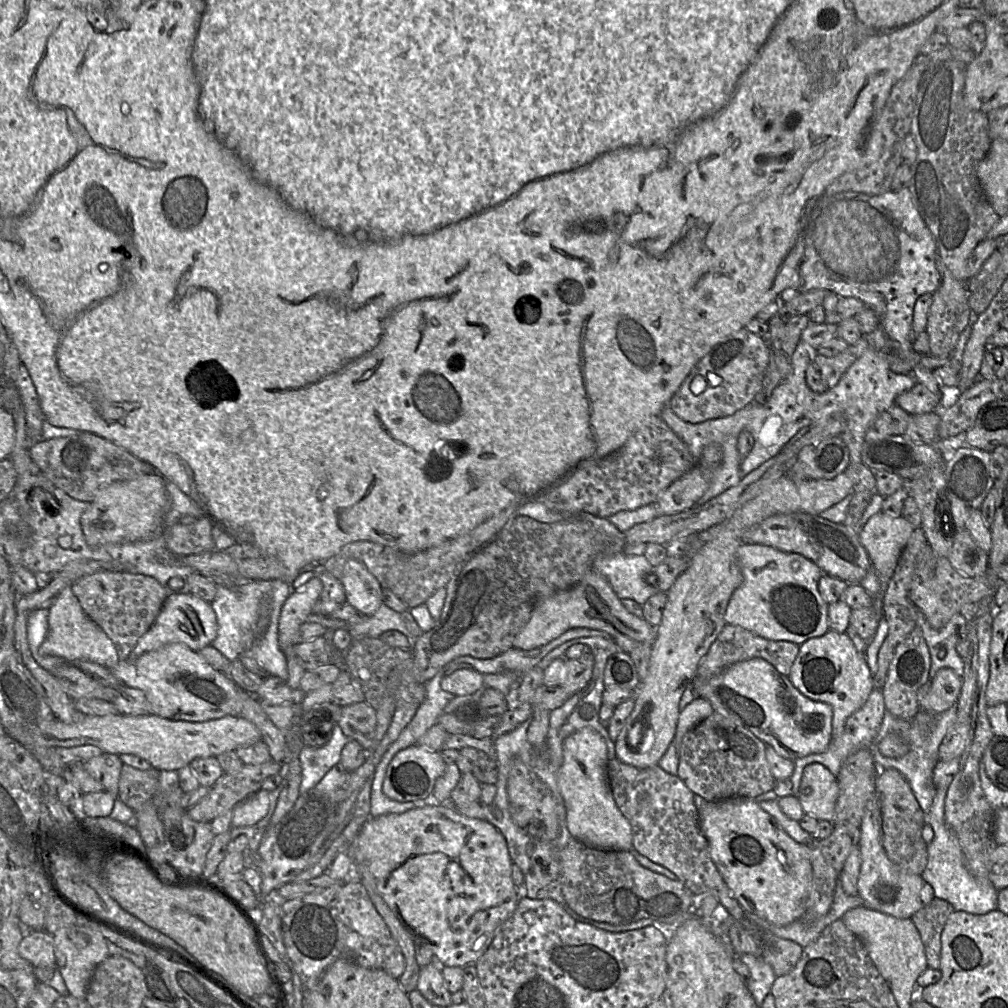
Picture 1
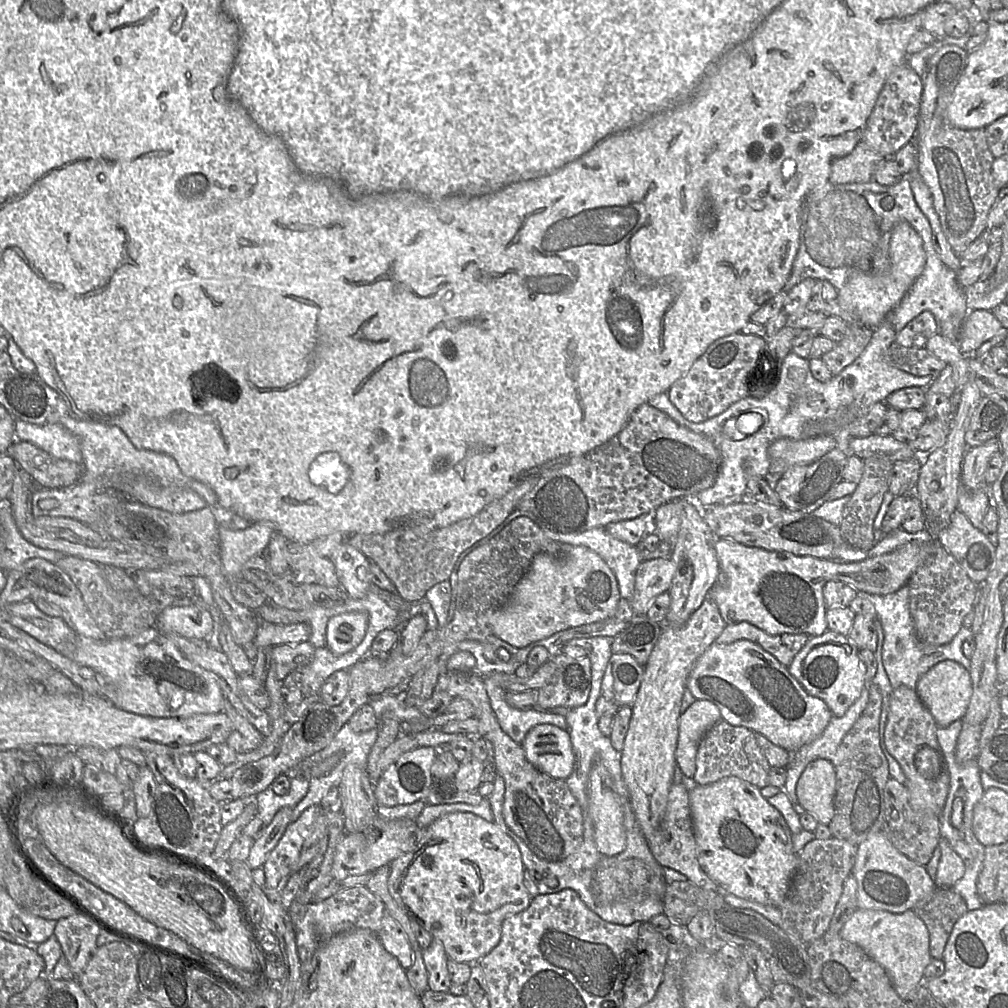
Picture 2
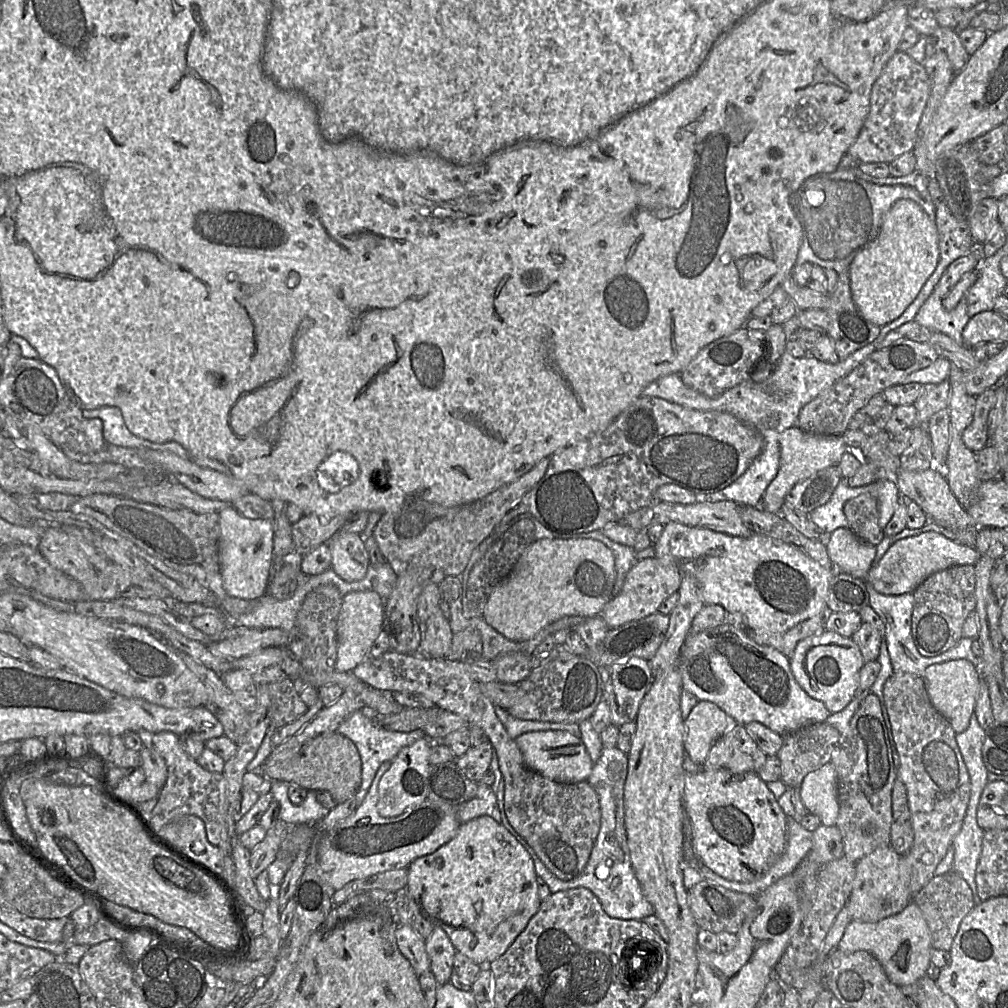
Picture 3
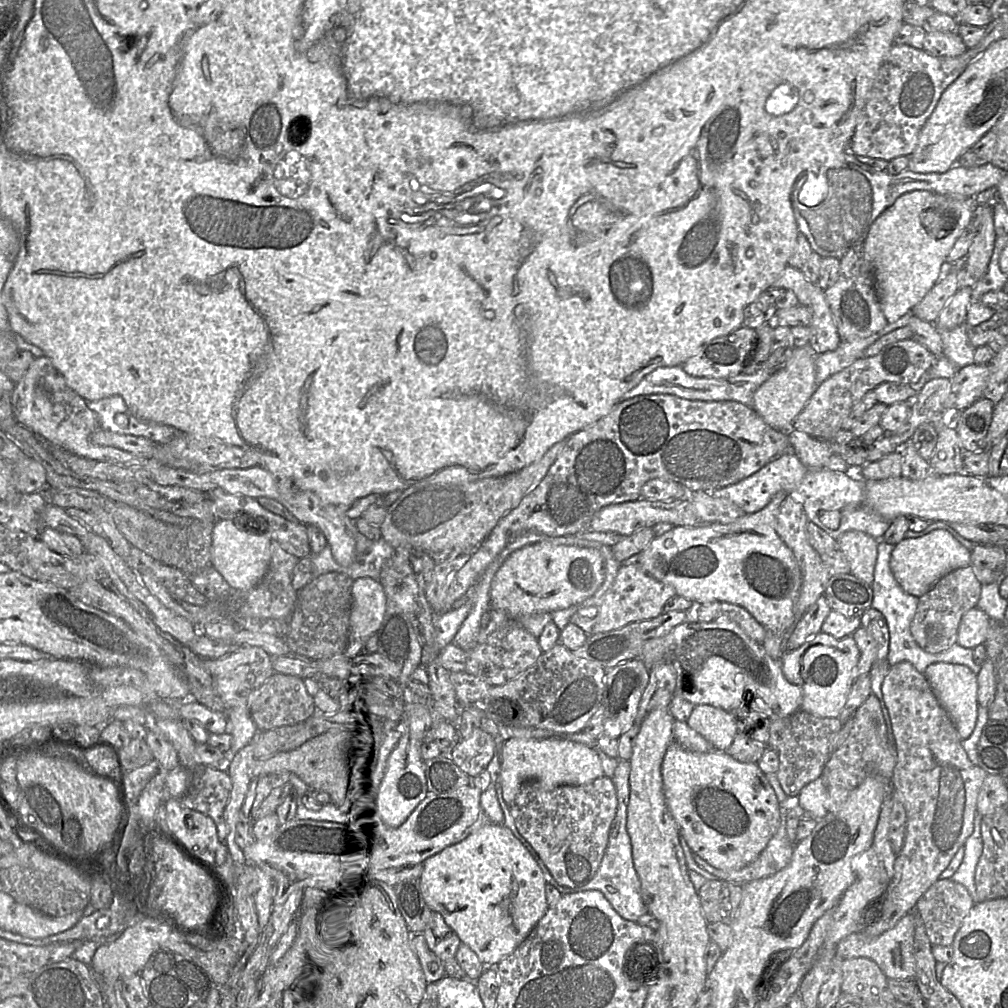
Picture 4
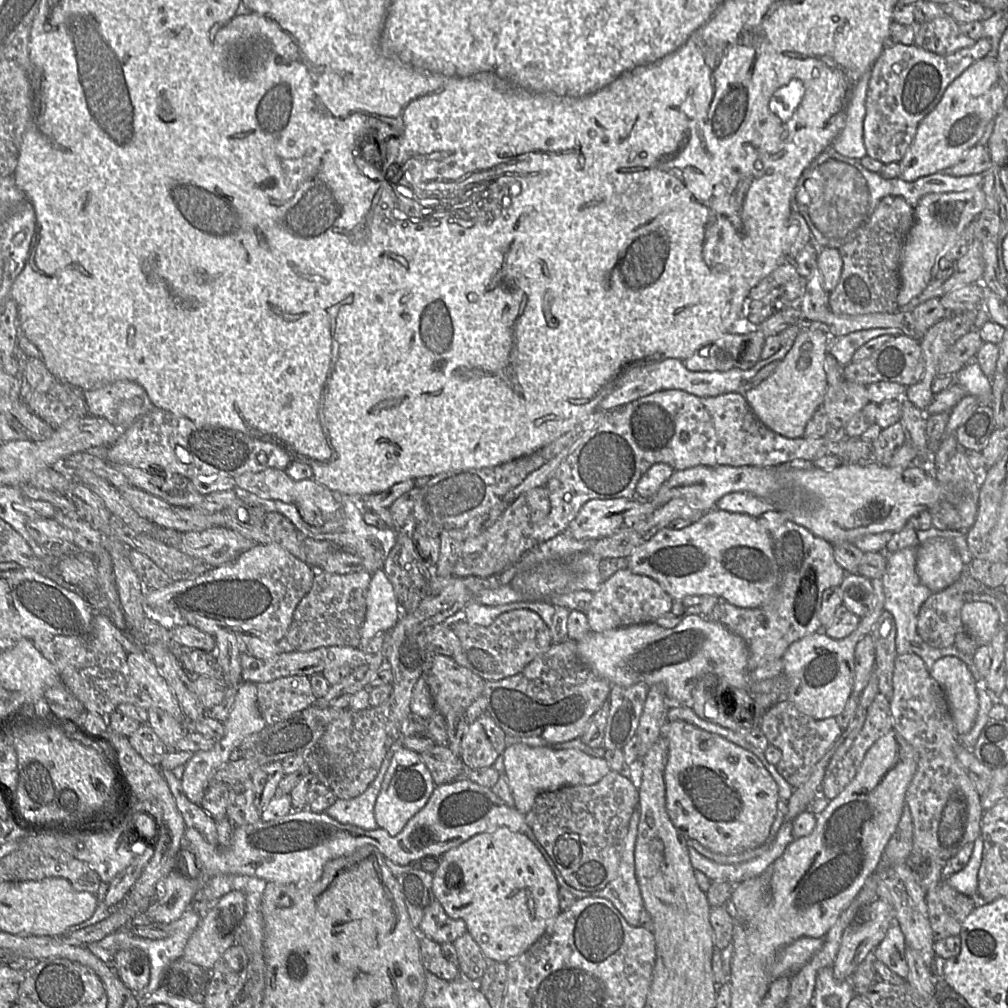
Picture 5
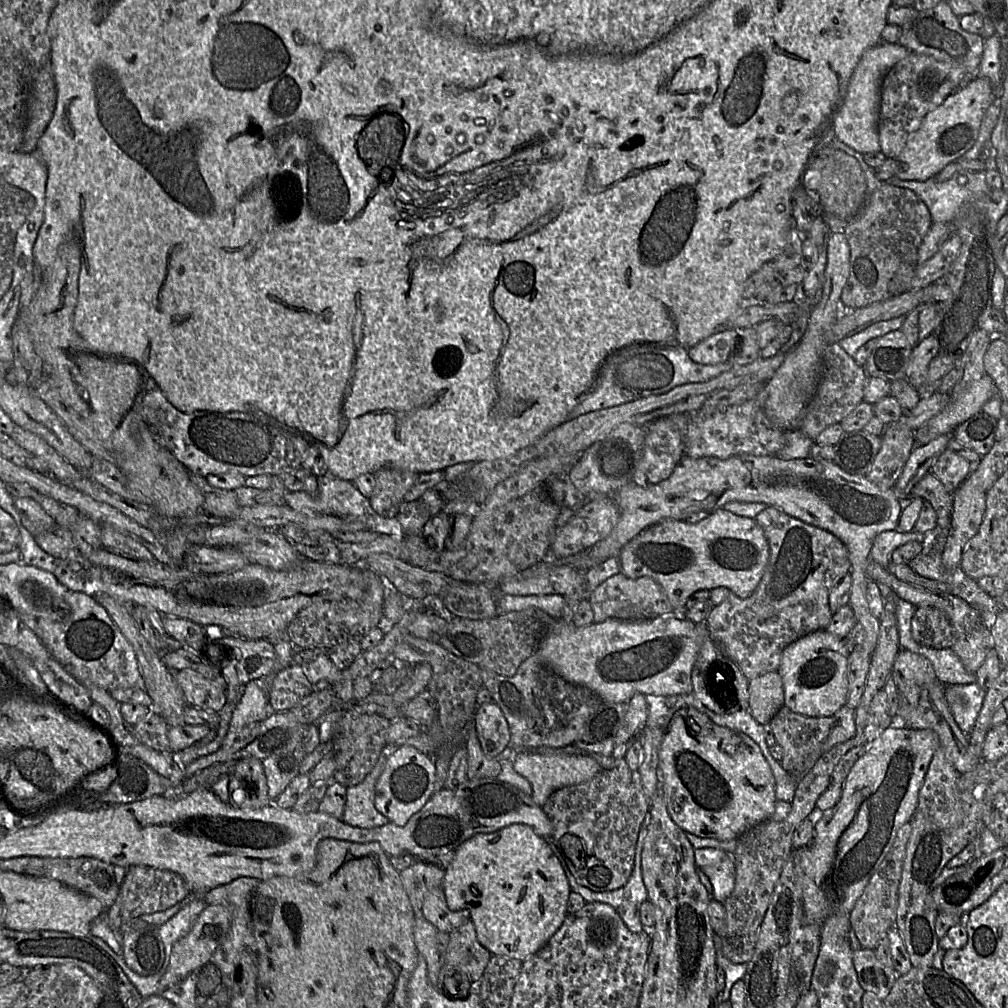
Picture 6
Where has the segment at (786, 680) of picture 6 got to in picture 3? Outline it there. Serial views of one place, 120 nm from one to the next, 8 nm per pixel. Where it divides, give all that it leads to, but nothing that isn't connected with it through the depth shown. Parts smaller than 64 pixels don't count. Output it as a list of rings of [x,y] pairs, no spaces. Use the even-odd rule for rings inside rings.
[[[838,528],[826,536],[825,547],[837,571],[866,579],[876,555],[875,545],[862,541],[849,528]],[[824,628],[798,642],[789,664],[800,687],[810,697],[821,701],[830,714],[833,714],[842,711],[855,697],[860,671],[865,662],[851,637],[844,637]]]

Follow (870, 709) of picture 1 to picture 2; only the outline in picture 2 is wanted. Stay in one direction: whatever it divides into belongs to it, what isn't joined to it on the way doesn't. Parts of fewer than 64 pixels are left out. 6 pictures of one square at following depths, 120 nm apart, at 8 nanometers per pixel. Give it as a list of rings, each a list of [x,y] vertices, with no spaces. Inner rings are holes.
[[[864,687],[859,698],[842,717],[833,716],[824,732],[813,742],[793,752],[793,758],[786,767],[787,778],[783,790],[791,802],[798,804],[796,788],[806,766],[816,759],[832,760],[845,735],[865,710],[869,701],[869,687]]]

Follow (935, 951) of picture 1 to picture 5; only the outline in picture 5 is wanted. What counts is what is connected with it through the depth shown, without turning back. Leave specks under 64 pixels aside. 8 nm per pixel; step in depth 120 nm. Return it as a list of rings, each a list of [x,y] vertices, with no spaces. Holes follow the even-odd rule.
[[[944,879],[926,891],[926,904],[934,941],[959,935],[975,901],[950,886]]]

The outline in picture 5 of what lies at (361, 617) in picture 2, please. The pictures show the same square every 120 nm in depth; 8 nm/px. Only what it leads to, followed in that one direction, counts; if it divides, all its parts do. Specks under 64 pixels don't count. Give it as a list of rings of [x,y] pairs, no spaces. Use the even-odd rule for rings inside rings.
[[[382,569],[371,575],[366,595],[366,613],[360,628],[358,648],[377,633],[390,631],[401,616],[394,589]]]

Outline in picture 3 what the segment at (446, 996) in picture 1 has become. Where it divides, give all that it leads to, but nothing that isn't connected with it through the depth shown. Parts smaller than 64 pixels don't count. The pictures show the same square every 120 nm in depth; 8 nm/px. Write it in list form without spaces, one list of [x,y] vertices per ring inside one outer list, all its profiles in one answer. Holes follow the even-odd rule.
[[[434,926],[425,942],[425,949],[430,960],[430,971],[434,974],[438,985],[449,982],[456,955],[456,949],[451,940],[441,927]]]

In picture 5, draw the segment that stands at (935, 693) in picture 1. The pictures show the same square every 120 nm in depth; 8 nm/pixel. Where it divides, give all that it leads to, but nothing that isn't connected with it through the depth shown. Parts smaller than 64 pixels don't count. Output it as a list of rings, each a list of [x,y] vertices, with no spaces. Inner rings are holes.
[[[956,657],[937,660],[929,671],[942,688],[955,729],[964,735],[972,728],[978,710],[977,682],[966,664]]]

